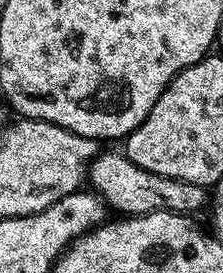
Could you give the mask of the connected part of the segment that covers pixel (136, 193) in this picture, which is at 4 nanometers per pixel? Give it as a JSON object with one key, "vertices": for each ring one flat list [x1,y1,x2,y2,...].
{"vertices":[[123,152,97,153,95,160,88,168,86,182,111,209,113,206,117,210,115,213,120,216,143,216,159,210,196,216,199,215,199,210,203,206,205,209,206,206,205,187,166,176,158,176,158,172,146,172,146,168,138,168,138,164,131,162,127,154]]}

